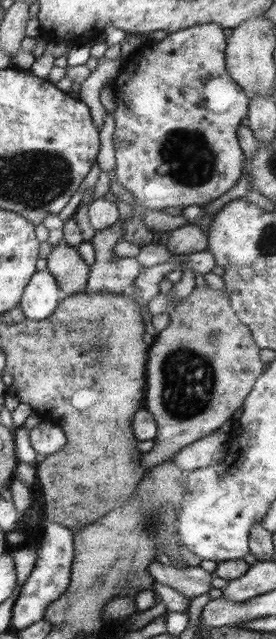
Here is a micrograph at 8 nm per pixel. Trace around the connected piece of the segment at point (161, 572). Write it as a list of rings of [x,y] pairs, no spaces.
[[[151,561],[146,568],[146,575],[160,583],[173,588],[185,598],[193,598],[207,592],[211,588],[211,574],[198,565],[175,568]]]

